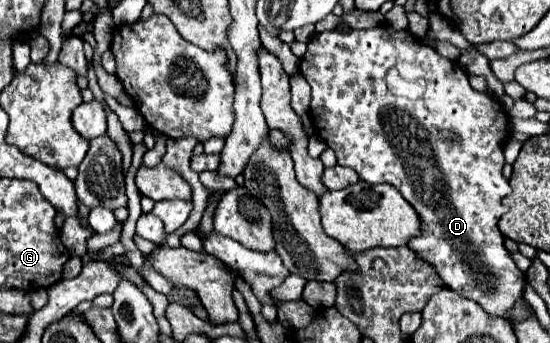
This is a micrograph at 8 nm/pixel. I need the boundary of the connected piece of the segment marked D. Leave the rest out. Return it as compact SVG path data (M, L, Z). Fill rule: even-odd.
M381 25L381 27L375 27L375 29L367 29L367 31L351 29L347 33L325 31L325 33L313 35L311 41L307 43L305 57L301 57L301 61L299 61L299 73L311 85L309 115L311 115L315 133L329 145L329 149L335 151L337 163L357 171L361 181L367 181L367 183L389 183L389 185L397 187L397 191L403 195L403 199L409 201L411 207L415 209L415 213L419 215L419 221L423 223L423 231L415 239L411 239L411 243L407 243L407 247L411 251L415 251L415 255L419 255L419 259L423 259L425 263L431 263L431 267L435 267L437 275L443 279L443 283L451 291L463 295L465 299L471 299L471 301L479 303L483 307L483 311L487 311L493 317L505 317L507 321L513 321L511 309L515 307L515 303L525 301L523 299L525 275L513 263L511 253L503 245L505 237L501 235L501 231L497 227L497 221L499 221L499 217L505 211L503 205L501 205L501 199L511 191L509 181L503 177L503 165L505 165L503 141L509 135L509 113L503 109L503 105L497 99L487 97L487 93L475 91L469 85L467 73L463 71L463 67L459 67L459 63L441 57L429 45L423 45L411 31L395 31L391 25Z

